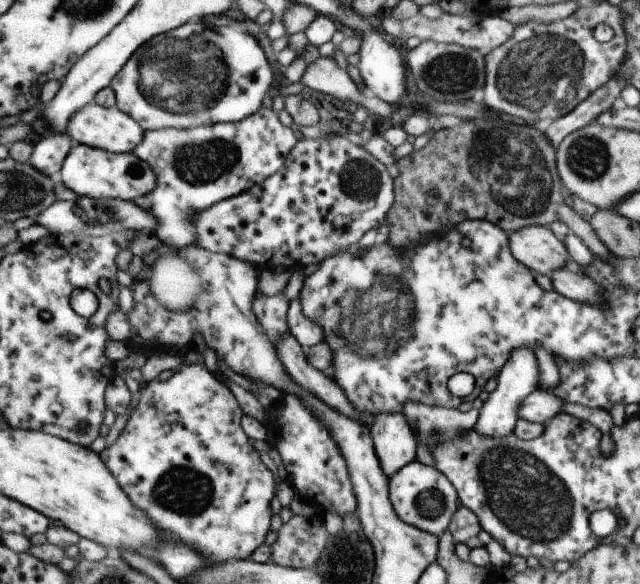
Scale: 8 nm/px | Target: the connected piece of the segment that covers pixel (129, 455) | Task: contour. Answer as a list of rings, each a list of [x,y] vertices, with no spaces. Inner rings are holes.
[[[202,361],[182,364],[182,369],[166,381],[142,382],[139,369],[129,369],[126,373],[140,386],[138,404],[116,441],[100,453],[102,461],[109,466],[132,503],[148,513],[163,533],[162,539],[188,543],[198,551],[206,549],[204,557],[208,559],[246,559],[268,533],[268,503],[274,497],[274,483],[270,471],[260,463],[260,455],[238,425],[240,409],[230,395],[228,384],[208,371]]]

